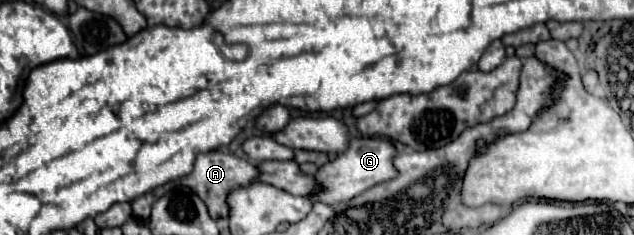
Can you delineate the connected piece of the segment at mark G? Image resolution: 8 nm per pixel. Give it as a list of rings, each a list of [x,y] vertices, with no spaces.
[[[373,137],[351,139],[347,151],[343,151],[337,159],[333,159],[327,165],[317,169],[315,179],[319,179],[319,183],[323,183],[323,191],[319,191],[319,195],[307,195],[307,199],[311,199],[311,203],[317,203],[319,199],[323,199],[323,203],[331,203],[331,207],[337,207],[343,201],[351,201],[355,195],[361,195],[363,191],[371,189],[373,185],[389,181],[397,175],[393,163],[391,163],[393,155],[395,155],[395,147],[387,139],[373,139]]]

